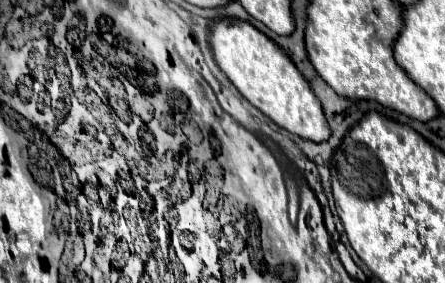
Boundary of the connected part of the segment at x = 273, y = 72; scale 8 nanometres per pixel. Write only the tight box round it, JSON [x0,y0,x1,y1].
[209,19,331,143]

